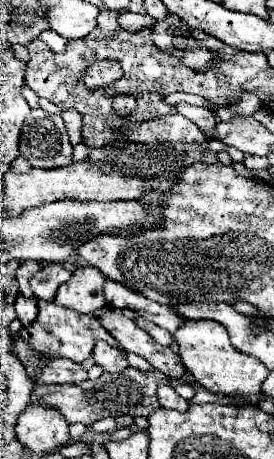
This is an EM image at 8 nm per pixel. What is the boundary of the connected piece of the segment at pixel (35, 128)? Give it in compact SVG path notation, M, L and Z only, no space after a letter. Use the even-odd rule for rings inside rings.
M32 110L20 132L20 154L34 168L56 168L72 162L72 144L60 116Z

